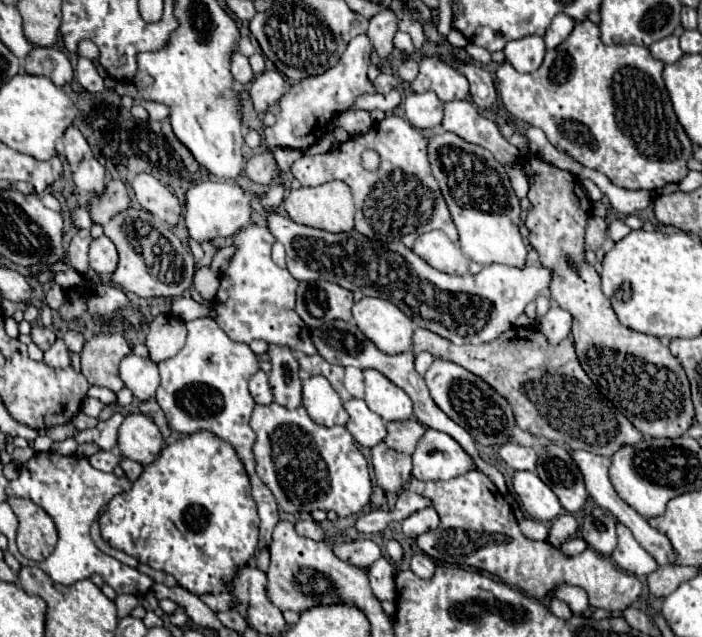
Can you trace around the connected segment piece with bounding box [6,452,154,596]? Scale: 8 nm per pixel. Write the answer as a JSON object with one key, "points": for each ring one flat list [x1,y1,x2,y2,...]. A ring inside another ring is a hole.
{"points":[[36,452,26,464,18,466,18,474,20,476,10,482,6,494,32,500,36,506,50,514,58,528,56,550,50,558,38,562,38,568,42,568,54,582,64,586,90,578,92,574,100,574,104,582,110,584,118,594,126,592,134,596,144,596,150,590,154,582,152,578,104,554,90,536,90,526,98,518,100,508,108,504,116,494,130,490,132,482,128,478,116,478,114,474,96,470,84,456,62,456,56,452]]}

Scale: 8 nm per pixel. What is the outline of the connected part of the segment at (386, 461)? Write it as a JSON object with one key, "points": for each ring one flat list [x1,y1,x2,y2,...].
{"points":[[378,442,372,448,372,466,374,466,376,482,386,492,400,492,412,478,410,456,388,448,384,442]]}

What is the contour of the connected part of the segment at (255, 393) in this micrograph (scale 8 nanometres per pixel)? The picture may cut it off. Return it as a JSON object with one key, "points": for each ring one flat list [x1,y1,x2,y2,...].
{"points":[[256,372,252,378,250,378,250,394,254,398,256,404,270,404,272,402,272,392,270,392,270,386,268,386,268,374,266,372]]}

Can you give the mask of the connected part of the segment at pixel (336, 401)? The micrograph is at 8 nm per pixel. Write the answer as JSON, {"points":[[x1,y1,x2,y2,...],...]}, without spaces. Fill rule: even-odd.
{"points":[[310,376,302,380,302,406,316,424,344,426,348,422,348,414,340,396,322,376]]}

